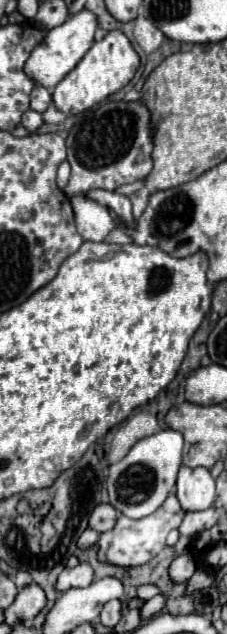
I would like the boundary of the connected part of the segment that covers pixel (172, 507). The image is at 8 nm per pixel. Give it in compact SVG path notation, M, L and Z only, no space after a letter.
M168 495L168 499L152 515L148 515L144 519L128 519L122 515L122 517L118 517L118 523L114 529L100 535L98 559L112 563L112 565L122 565L122 567L144 565L162 551L162 547L166 543L166 535L174 527L180 527L182 519L184 519L184 509L180 507L176 495Z

